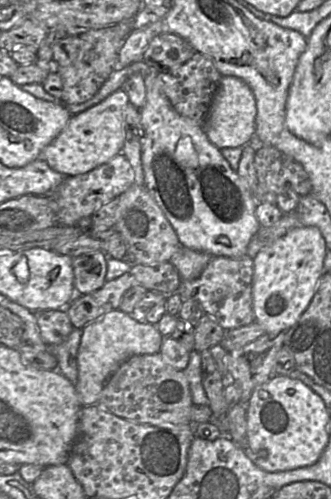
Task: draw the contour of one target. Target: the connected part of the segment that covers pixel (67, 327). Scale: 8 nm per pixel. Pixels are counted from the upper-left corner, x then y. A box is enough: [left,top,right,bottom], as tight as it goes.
[35,310,74,347]

